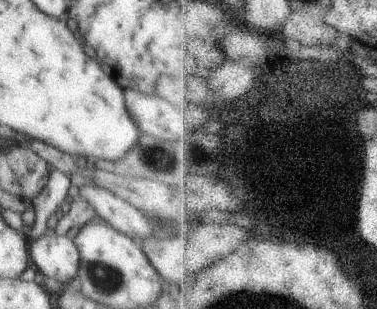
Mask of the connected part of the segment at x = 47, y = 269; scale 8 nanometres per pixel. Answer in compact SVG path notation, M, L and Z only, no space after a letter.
M52 231L30 241L29 258L38 271L39 278L54 278L68 282L81 270L81 255L77 244L68 236L58 236Z

